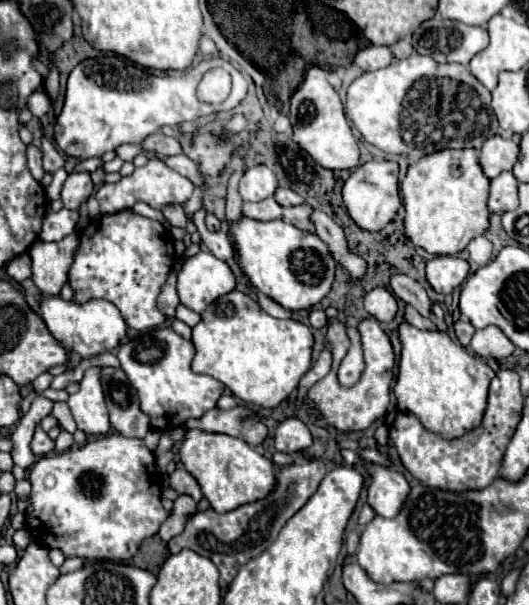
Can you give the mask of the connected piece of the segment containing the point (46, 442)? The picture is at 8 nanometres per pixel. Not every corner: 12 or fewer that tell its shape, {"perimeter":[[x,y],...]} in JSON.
{"perimeter":[[37,424],[31,450],[37,456],[53,452],[53,440]]}

